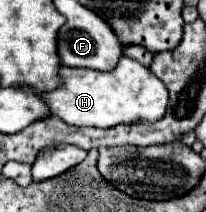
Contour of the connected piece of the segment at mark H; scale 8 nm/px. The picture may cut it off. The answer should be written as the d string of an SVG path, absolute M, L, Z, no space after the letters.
M122 57L114 71L100 73L92 69L60 69L62 85L54 91L42 93L50 111L76 127L98 127L108 129L116 125L132 123L156 123L164 117L168 105L166 85L144 65L130 57Z

